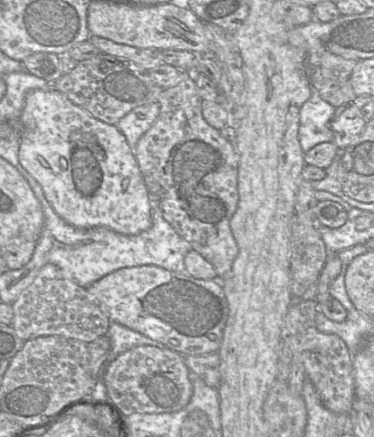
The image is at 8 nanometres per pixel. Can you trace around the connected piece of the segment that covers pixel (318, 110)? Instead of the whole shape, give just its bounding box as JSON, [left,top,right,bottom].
[298,88,336,153]

